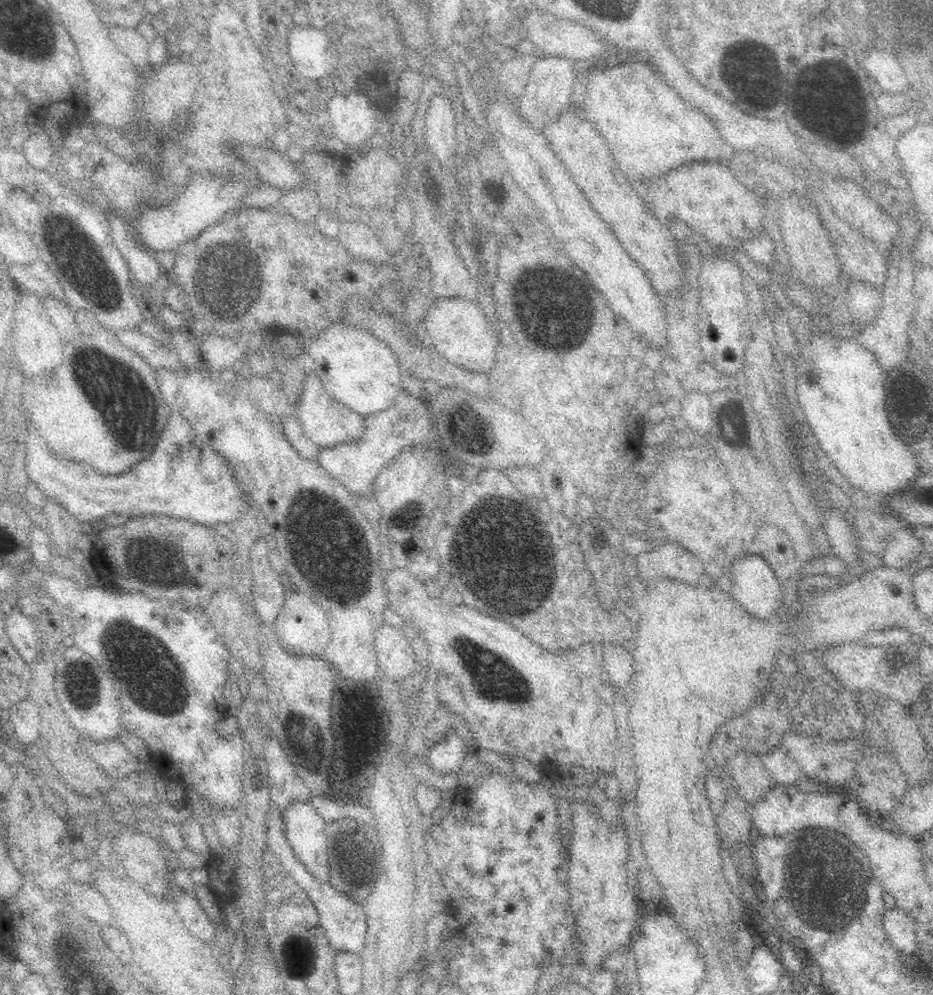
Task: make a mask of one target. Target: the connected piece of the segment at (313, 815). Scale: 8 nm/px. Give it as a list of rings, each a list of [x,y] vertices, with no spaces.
[[[292,800],[286,808],[282,809],[285,834],[292,851],[309,872],[322,884],[329,884],[331,878],[329,861],[330,845],[327,843],[327,834],[322,818],[312,806],[310,801]]]

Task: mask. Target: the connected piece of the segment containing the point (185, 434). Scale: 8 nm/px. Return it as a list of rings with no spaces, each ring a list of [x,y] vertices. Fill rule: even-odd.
[[[170,416],[162,438],[157,440],[150,456],[122,476],[102,476],[100,500],[88,500],[84,512],[88,518],[85,525],[99,524],[102,517],[112,514],[156,514],[176,520],[190,520],[202,526],[214,526],[218,522],[240,519],[238,514],[250,513],[250,510],[226,462],[194,436],[193,428],[184,418]]]

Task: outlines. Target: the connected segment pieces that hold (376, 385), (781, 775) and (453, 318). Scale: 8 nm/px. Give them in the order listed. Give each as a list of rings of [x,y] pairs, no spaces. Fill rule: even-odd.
[[[334,324],[320,333],[318,340],[311,340],[311,354],[315,358],[318,378],[332,398],[338,398],[344,406],[360,416],[368,416],[392,407],[404,390],[405,376],[400,374],[394,354],[386,344],[372,334],[360,332],[352,326]]]
[[[773,743],[768,753],[761,756],[761,761],[774,786],[805,783],[805,776],[801,768],[777,743]]]
[[[442,298],[436,300],[425,314],[426,332],[432,338],[432,344],[438,352],[452,364],[462,366],[472,372],[488,372],[494,364],[496,336],[486,320],[486,314],[480,306],[466,302],[462,298]]]

